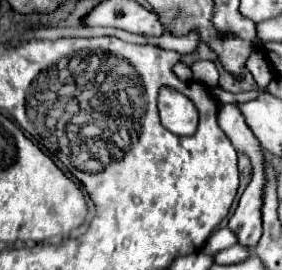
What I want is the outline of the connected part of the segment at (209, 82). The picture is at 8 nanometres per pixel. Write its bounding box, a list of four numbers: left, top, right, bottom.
[191,61,219,87]

